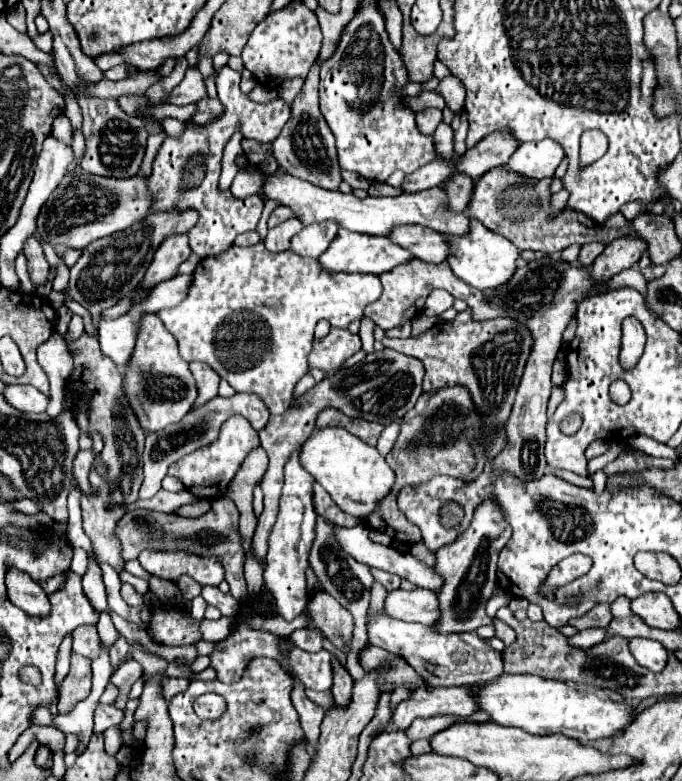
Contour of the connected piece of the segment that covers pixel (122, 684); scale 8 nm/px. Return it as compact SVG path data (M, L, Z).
M128 660L124 662L116 672L114 676L110 678L110 682L120 690L118 692L118 698L114 702L114 706L118 710L124 710L126 708L126 700L128 700L128 692L132 688L132 684L138 680L143 674L141 665L135 660Z

